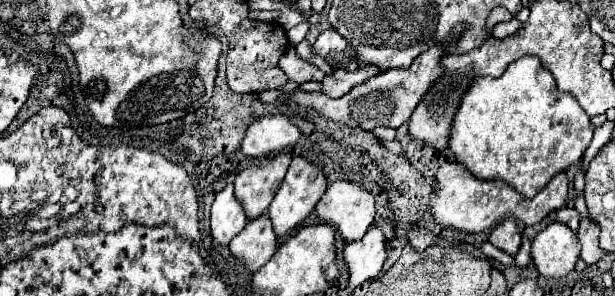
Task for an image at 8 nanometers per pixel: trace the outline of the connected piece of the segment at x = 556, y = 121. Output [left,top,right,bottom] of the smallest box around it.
[449,56,593,198]

